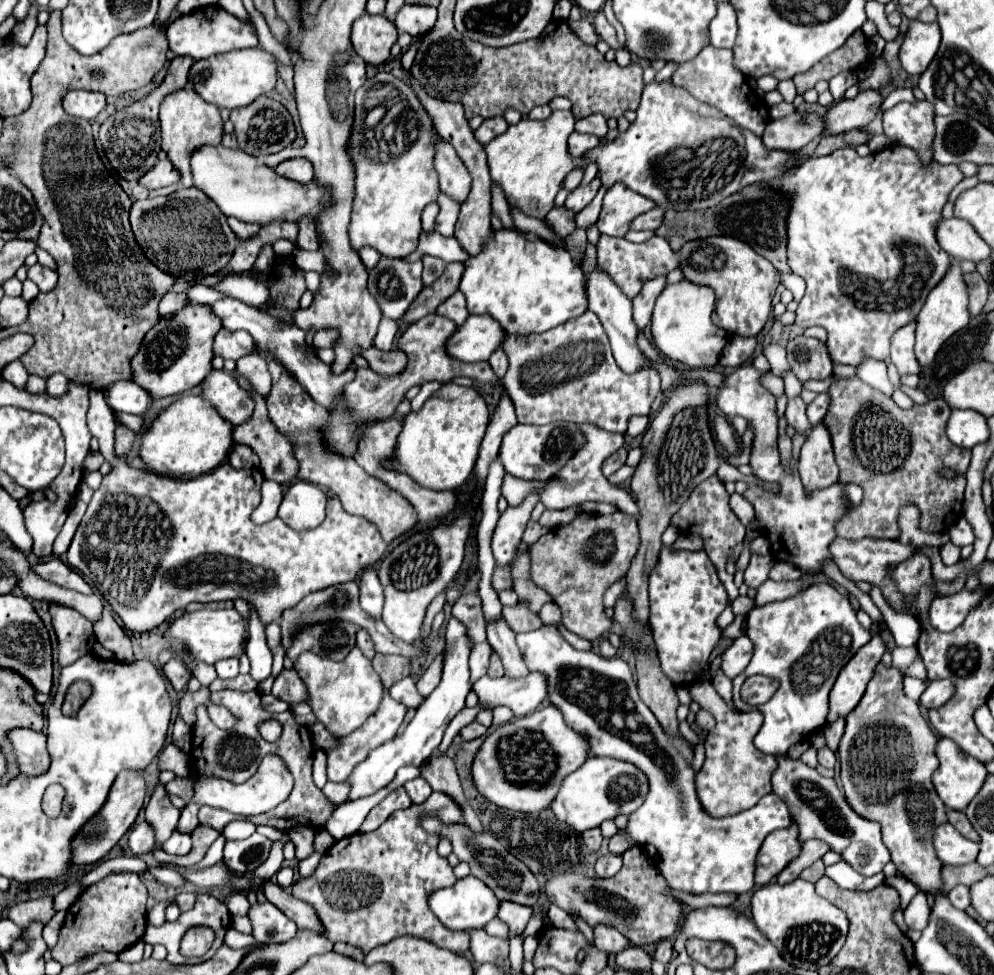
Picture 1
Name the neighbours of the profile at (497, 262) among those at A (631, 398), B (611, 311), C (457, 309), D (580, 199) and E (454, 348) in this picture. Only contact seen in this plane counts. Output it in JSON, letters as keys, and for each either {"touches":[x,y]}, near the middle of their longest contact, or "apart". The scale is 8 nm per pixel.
{"A":{"touches":[548,329]},"B":{"touches":[587,296]},"C":{"touches":[465,301]},"D":"apart","E":{"touches":[492,318]}}

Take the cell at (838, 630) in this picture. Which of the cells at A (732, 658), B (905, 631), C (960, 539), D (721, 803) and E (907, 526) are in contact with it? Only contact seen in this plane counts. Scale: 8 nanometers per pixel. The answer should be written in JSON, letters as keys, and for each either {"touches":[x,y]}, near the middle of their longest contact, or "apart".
{"A":{"touches":[751,654]},"B":"apart","C":"apart","D":{"touches":[757,732]},"E":"apart"}

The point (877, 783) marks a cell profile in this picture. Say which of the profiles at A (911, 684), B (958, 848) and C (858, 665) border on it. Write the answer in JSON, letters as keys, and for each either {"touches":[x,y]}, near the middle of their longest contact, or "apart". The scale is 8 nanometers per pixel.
{"A":{"touches":[905,692]},"B":{"touches":[933,844]},"C":{"touches":[863,692]}}

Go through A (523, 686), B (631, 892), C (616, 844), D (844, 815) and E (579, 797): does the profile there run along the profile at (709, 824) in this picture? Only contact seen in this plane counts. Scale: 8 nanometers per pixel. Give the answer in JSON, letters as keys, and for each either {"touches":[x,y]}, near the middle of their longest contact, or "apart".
{"A":{"touches":[544,676]},"B":{"touches":[654,864]},"C":{"touches":[628,836]},"D":{"touches":[785,805]},"E":{"touches":[637,767]}}

